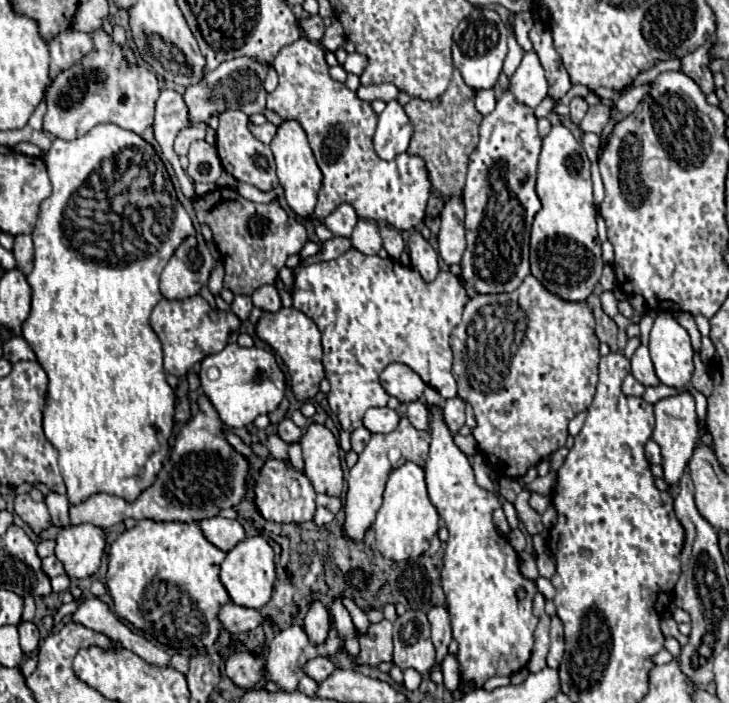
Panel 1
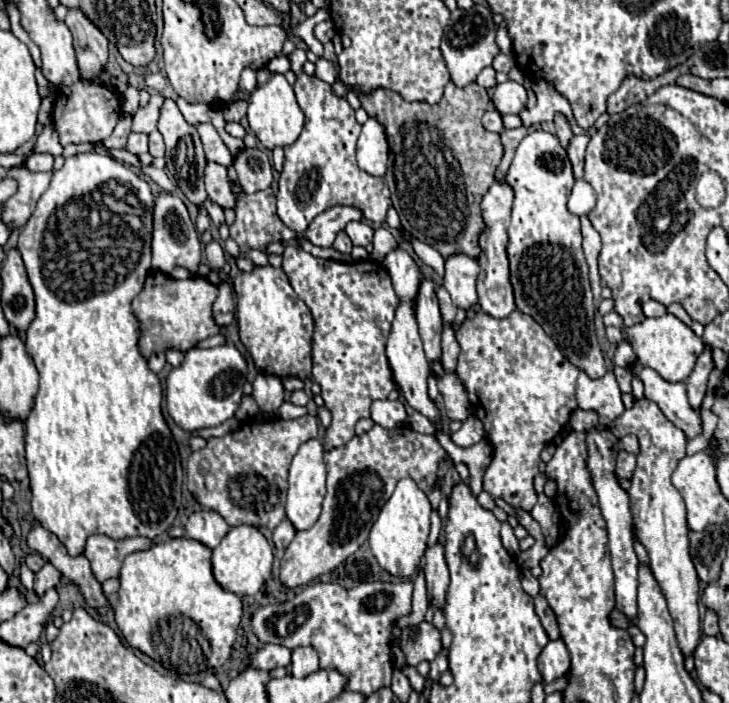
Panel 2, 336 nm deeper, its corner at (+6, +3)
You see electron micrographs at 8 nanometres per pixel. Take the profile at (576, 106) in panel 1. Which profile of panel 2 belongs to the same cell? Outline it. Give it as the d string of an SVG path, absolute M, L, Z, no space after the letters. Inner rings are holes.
M578 134L568 144L568 156L574 166L574 178L582 178L582 174L584 174L584 152L586 152L588 140L590 140L590 136Z

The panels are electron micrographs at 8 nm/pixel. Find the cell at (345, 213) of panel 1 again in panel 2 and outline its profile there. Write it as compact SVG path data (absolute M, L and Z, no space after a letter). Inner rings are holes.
M342 230L342 232L338 232L338 236L336 236L336 240L334 240L332 248L334 248L334 250L338 250L338 252L342 252L342 254L350 254L350 250L352 250L352 242L350 242L350 238L346 236L346 232L344 232L344 230Z

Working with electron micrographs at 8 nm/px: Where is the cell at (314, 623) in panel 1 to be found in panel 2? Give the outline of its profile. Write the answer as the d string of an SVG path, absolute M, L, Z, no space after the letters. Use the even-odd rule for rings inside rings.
M300 646L292 650L292 664L290 664L290 674L296 678L304 678L312 672L318 670L318 654L310 646Z

